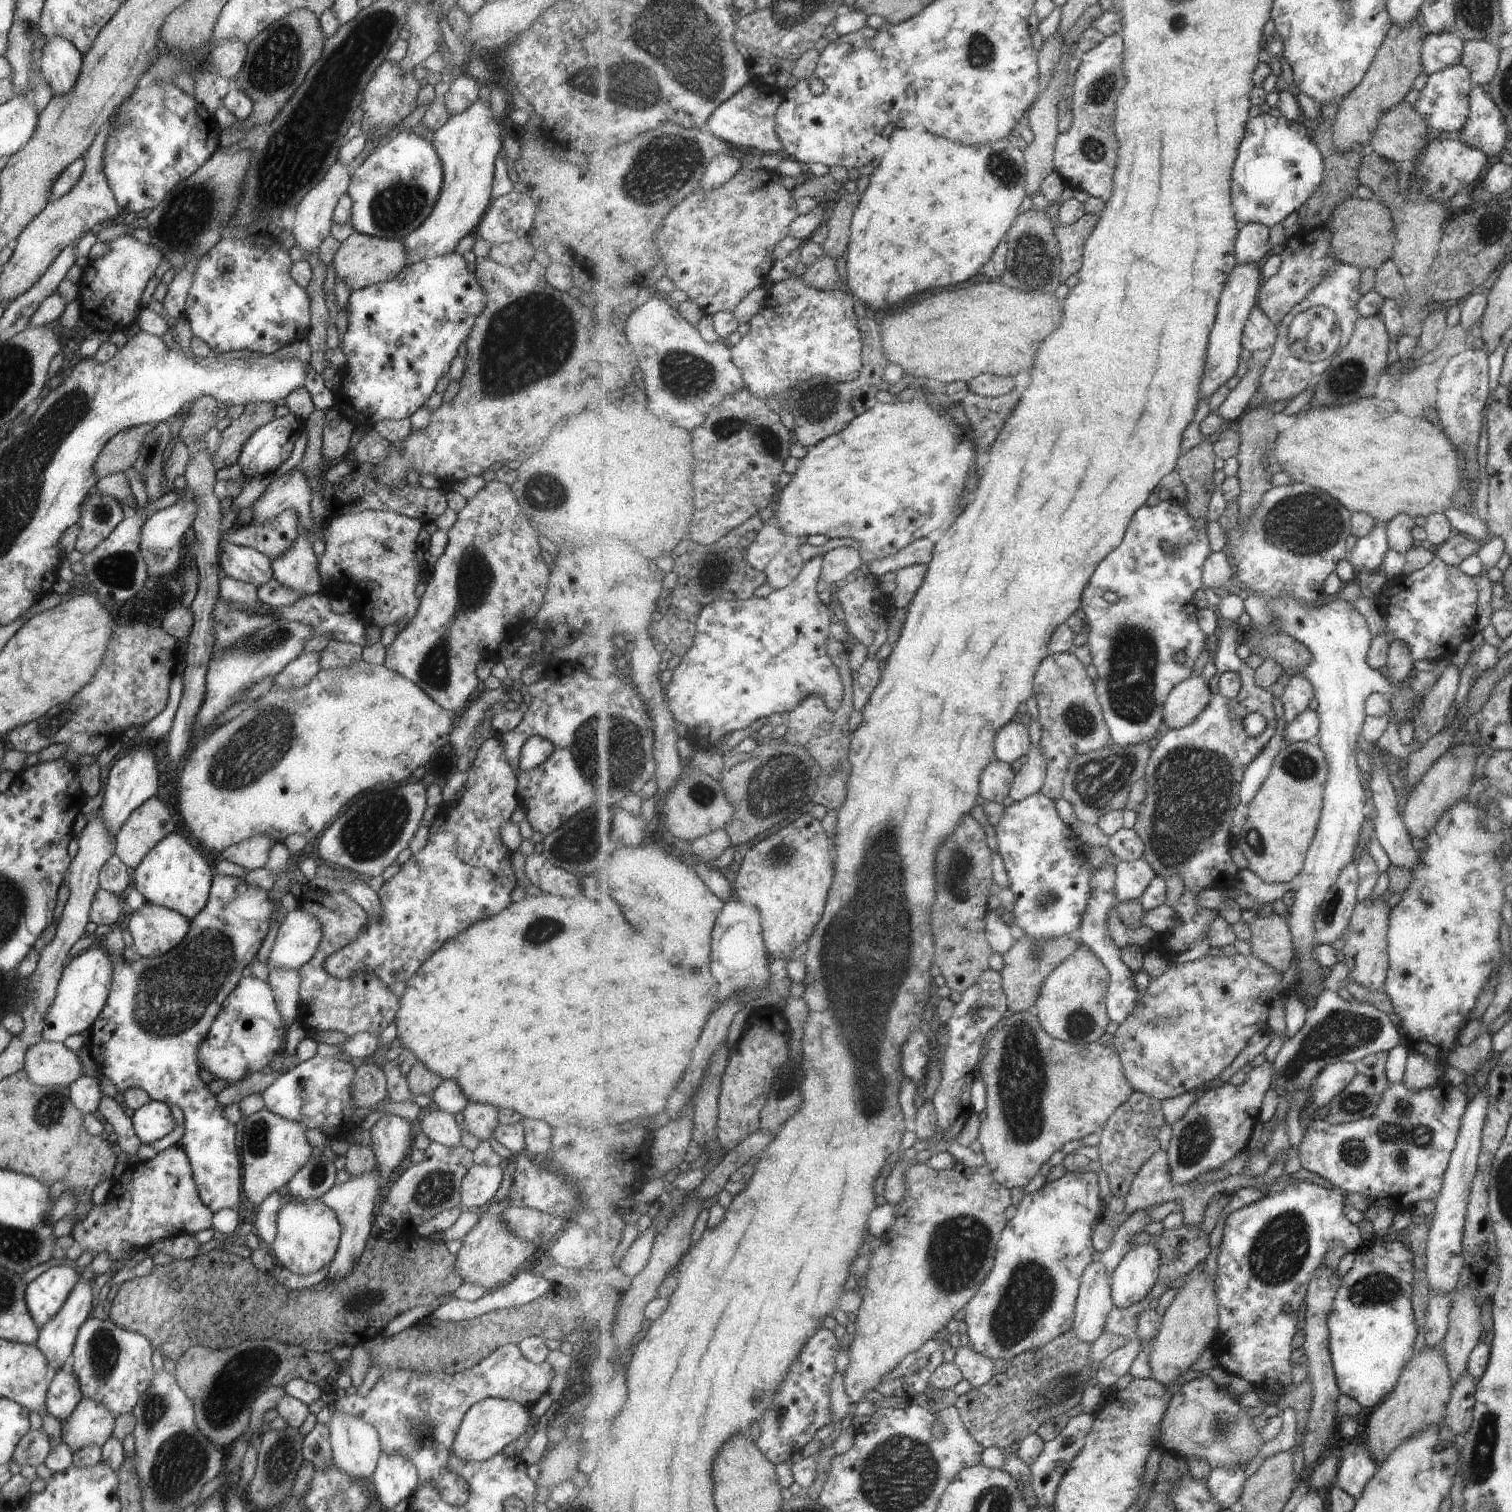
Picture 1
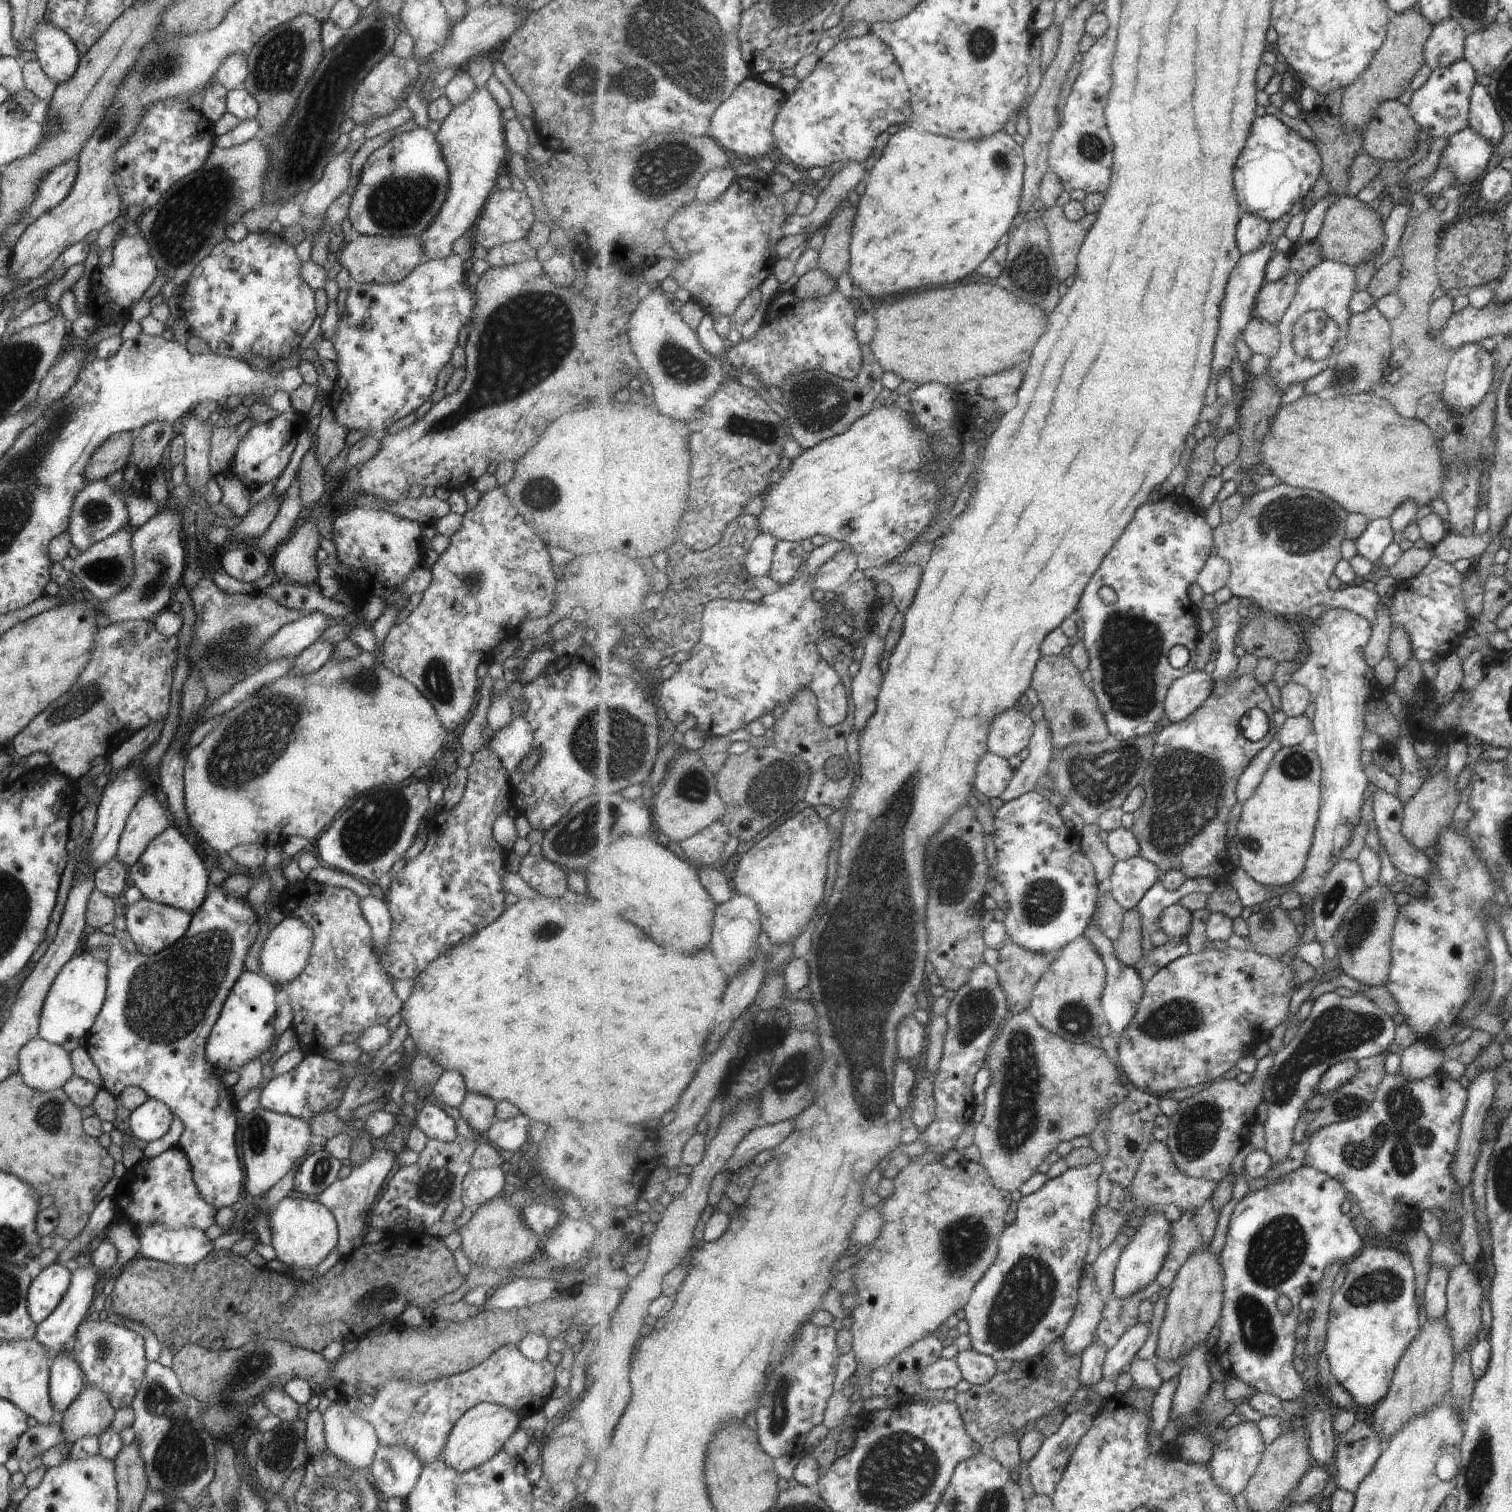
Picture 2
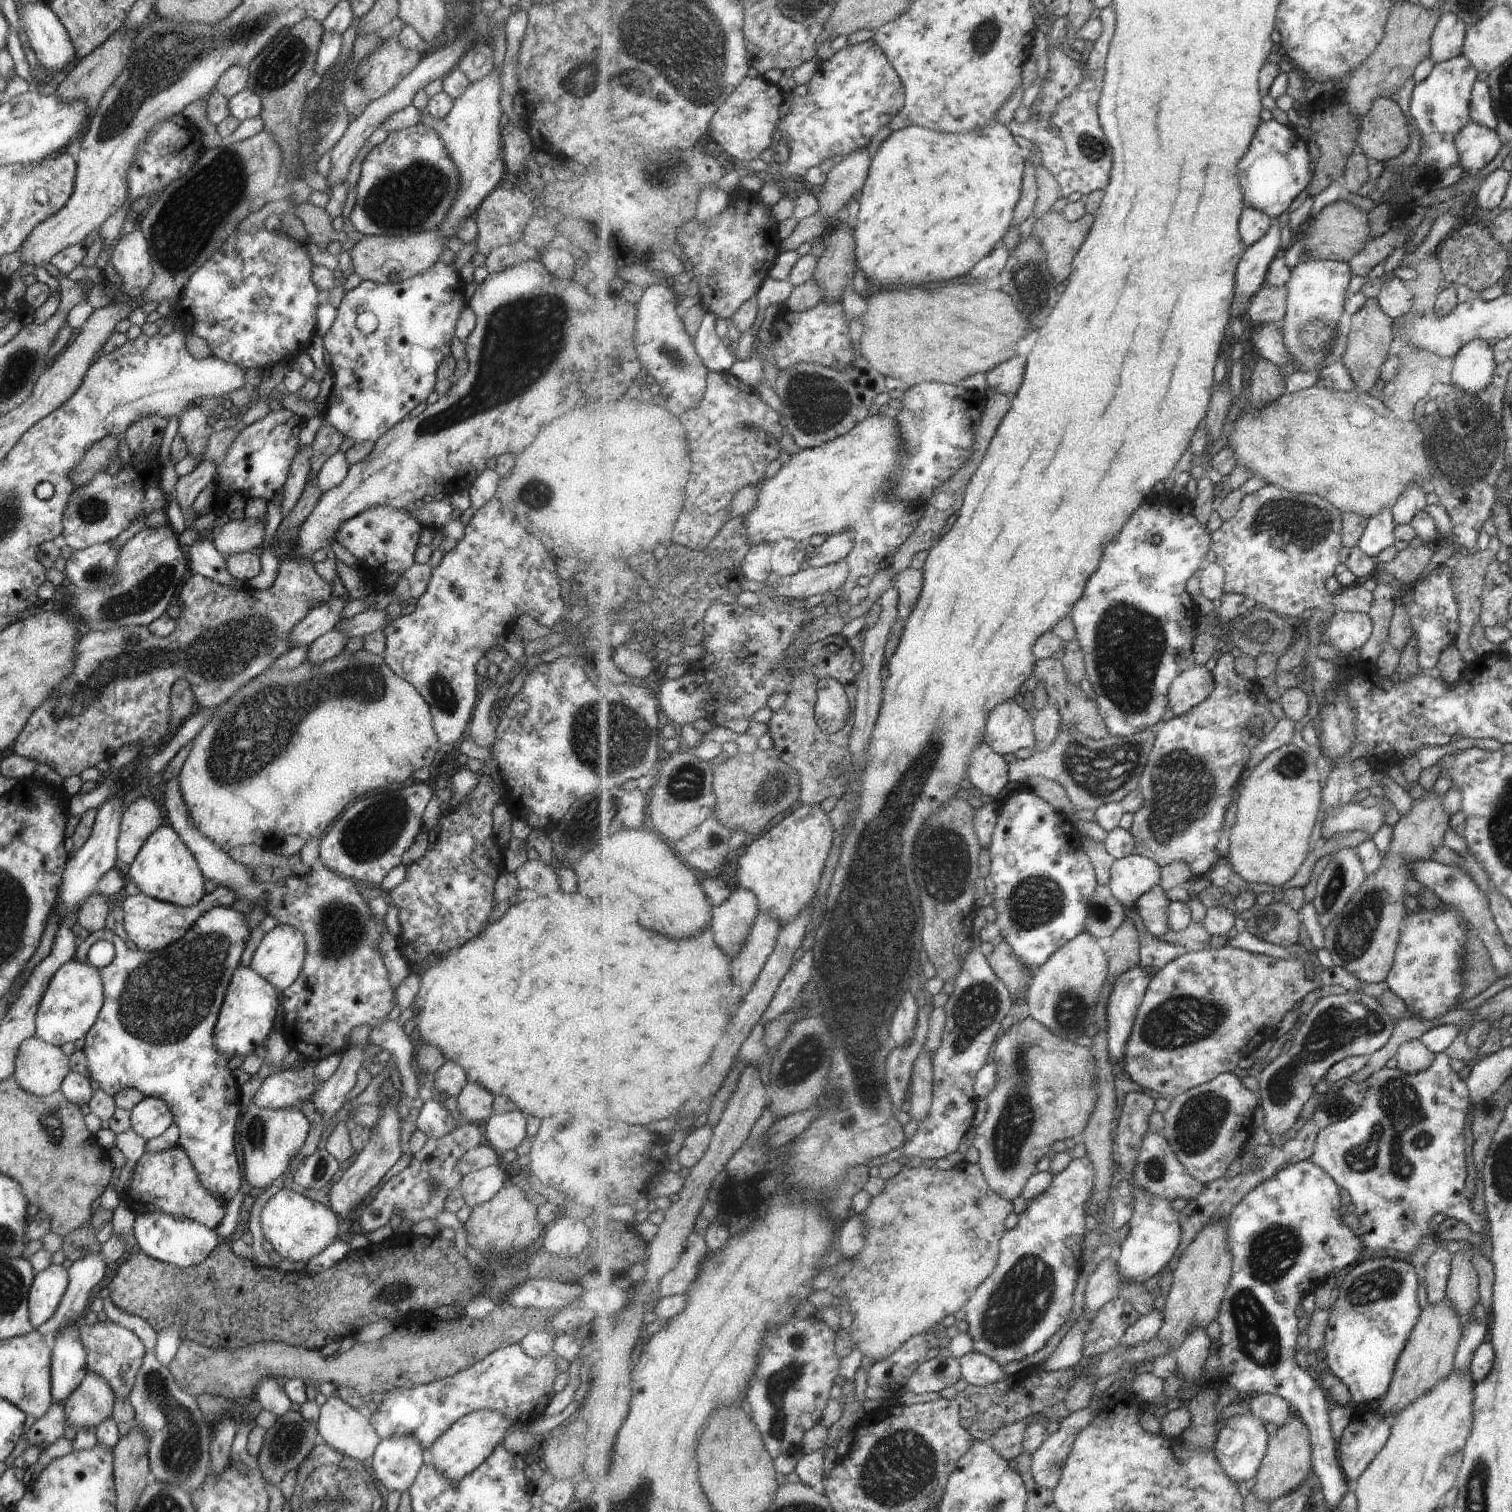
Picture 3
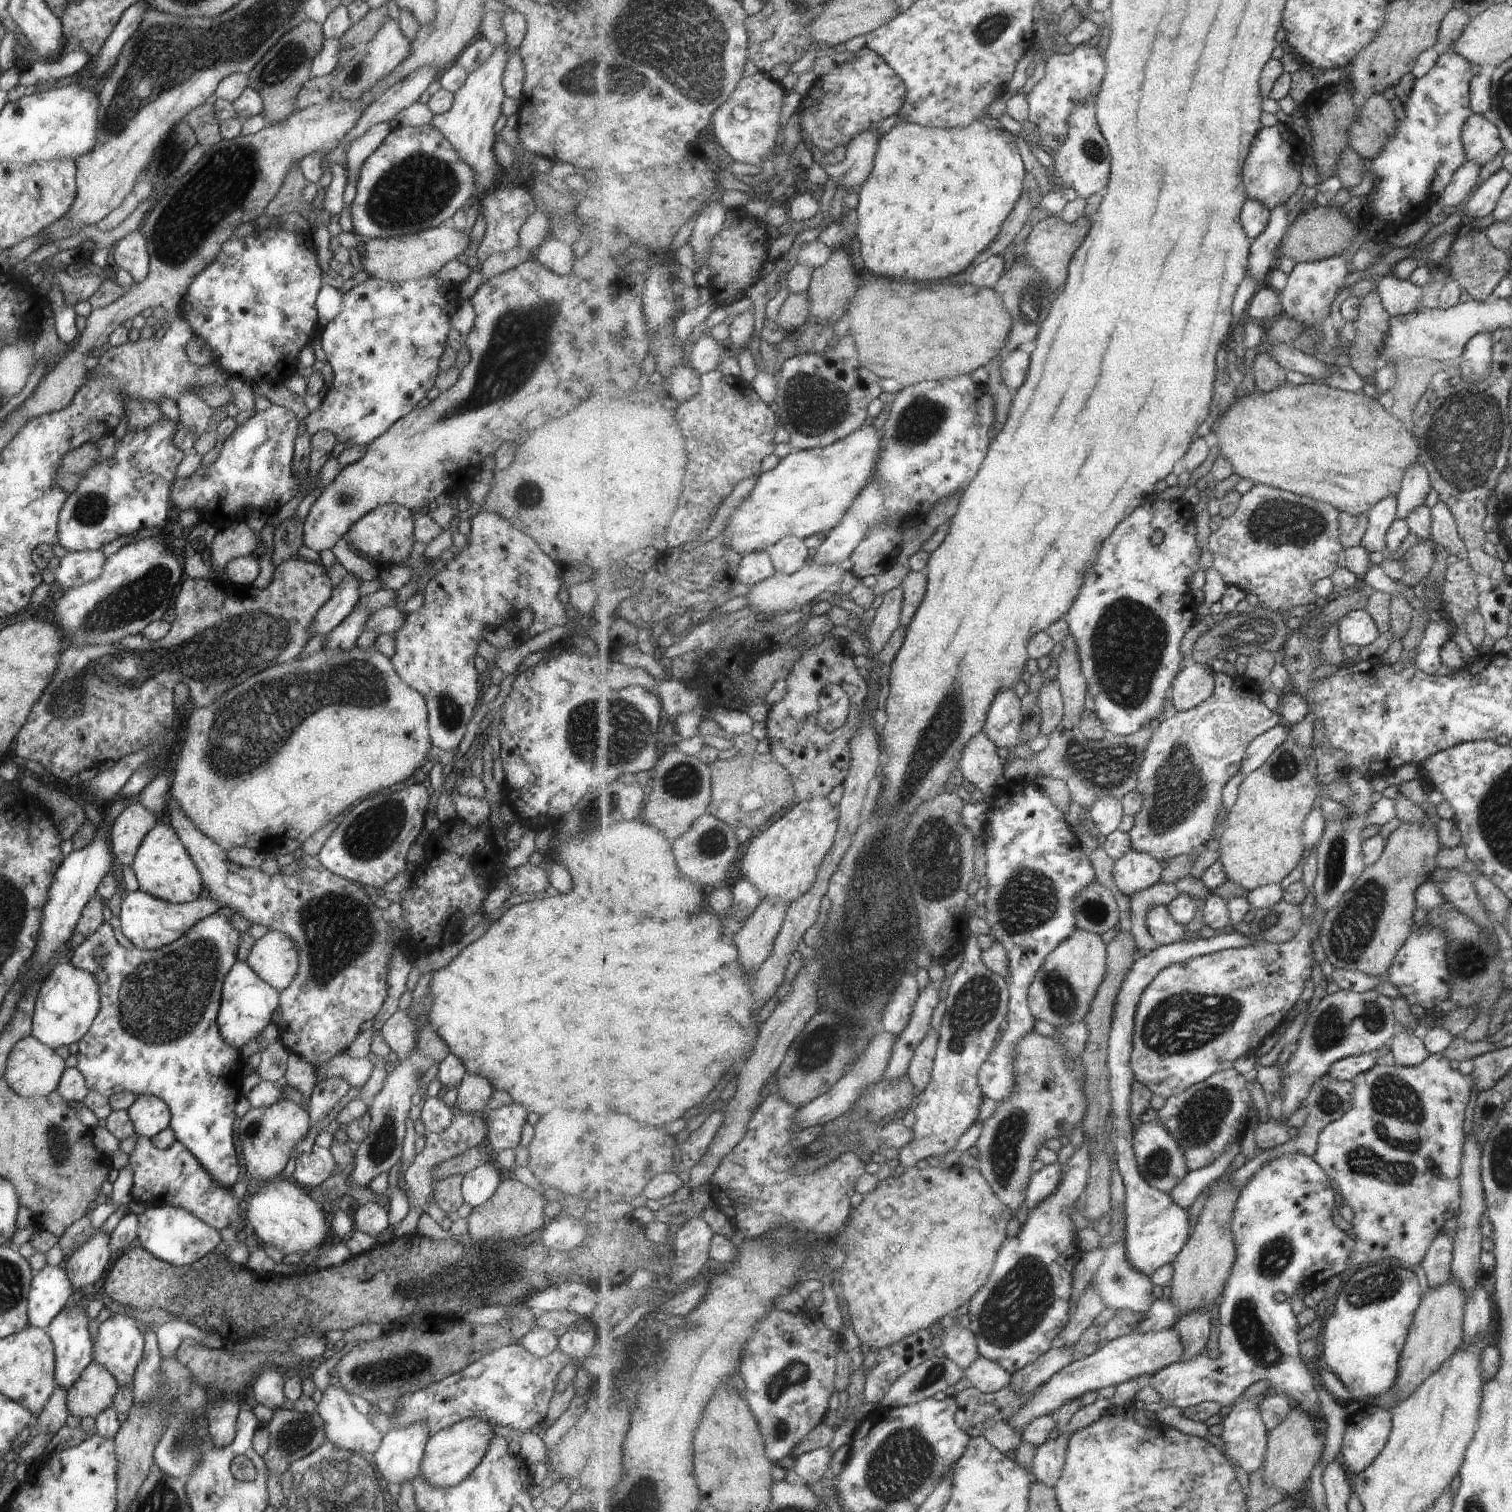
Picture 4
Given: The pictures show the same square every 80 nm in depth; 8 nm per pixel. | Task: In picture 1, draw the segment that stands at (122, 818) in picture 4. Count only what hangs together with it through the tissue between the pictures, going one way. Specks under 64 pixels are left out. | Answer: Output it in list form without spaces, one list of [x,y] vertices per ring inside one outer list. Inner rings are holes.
[[[153,795],[137,806],[119,827],[116,832],[114,854],[129,870],[133,870],[154,844],[169,833],[177,831],[177,827],[178,820],[174,810],[167,808],[156,795]]]

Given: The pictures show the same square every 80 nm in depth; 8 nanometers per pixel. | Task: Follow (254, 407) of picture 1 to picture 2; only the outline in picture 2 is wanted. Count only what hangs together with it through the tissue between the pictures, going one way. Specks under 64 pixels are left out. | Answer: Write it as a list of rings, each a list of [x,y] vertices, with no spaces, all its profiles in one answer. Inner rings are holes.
[[[249,413],[246,418],[235,426],[227,426],[226,428],[214,428],[210,437],[210,450],[207,454],[207,462],[209,472],[215,477],[219,474],[225,474],[231,468],[231,458],[237,449],[237,442],[241,440],[241,436],[256,424],[253,418],[250,419]]]

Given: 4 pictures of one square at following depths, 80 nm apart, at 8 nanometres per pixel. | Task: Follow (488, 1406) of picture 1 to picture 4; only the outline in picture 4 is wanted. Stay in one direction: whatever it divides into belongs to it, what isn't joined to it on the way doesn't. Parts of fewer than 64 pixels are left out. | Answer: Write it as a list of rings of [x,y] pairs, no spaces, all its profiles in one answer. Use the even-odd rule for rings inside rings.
[[[469,1417],[454,1422],[427,1439],[424,1453],[419,1465],[423,1482],[438,1487],[452,1487],[460,1483],[472,1471],[481,1457],[485,1454],[490,1438],[493,1434],[493,1425],[482,1418]]]

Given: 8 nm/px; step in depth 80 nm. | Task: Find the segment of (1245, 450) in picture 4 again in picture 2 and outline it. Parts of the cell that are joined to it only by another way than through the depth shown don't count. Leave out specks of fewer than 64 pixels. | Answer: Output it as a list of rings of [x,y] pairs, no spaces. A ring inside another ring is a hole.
[[[1305,393],[1277,410],[1271,430],[1263,438],[1261,464],[1268,466],[1281,483],[1329,494],[1328,498],[1348,513],[1363,514],[1371,522],[1389,518],[1405,500],[1413,500],[1421,507],[1439,497],[1445,472],[1441,450],[1435,442],[1435,436],[1424,423],[1396,414],[1387,400],[1373,393],[1345,394],[1336,398],[1319,398],[1317,394]]]

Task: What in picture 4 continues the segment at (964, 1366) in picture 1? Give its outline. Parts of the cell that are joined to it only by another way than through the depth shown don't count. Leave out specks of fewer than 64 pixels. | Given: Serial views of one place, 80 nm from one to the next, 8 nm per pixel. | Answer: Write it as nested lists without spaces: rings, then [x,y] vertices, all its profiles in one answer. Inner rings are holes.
[[[979,1357],[964,1372],[968,1385],[992,1393],[1012,1384],[1012,1375],[1000,1364],[990,1361],[987,1357]]]

